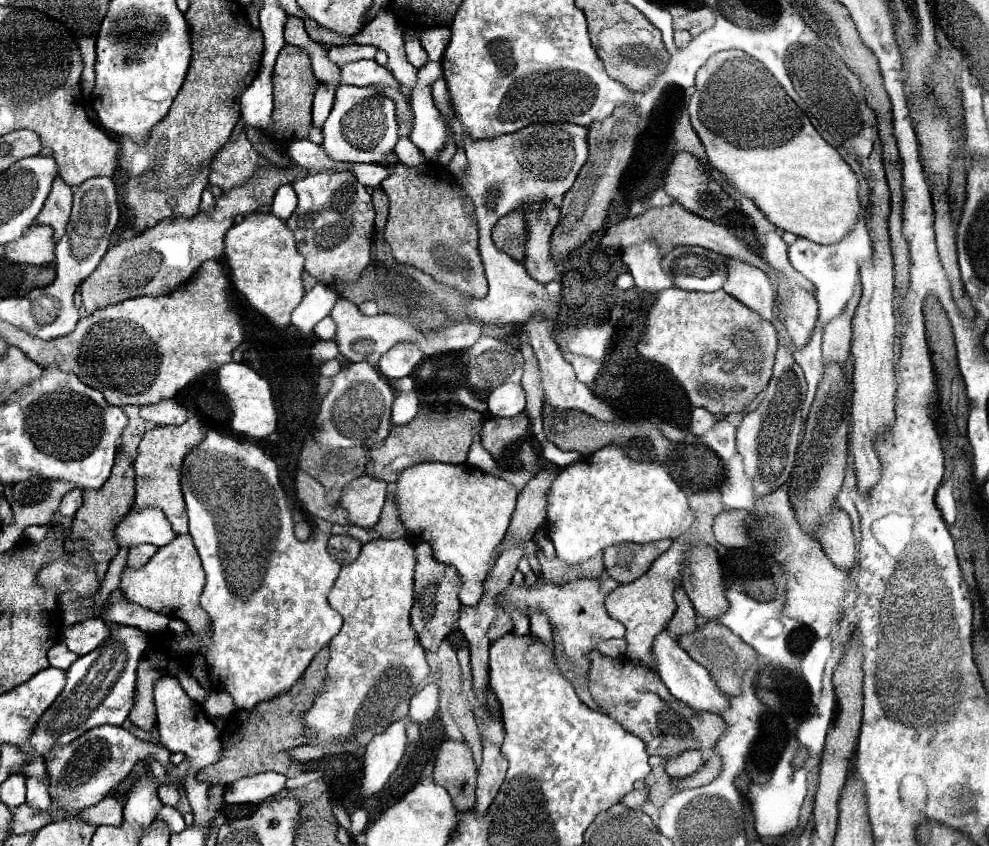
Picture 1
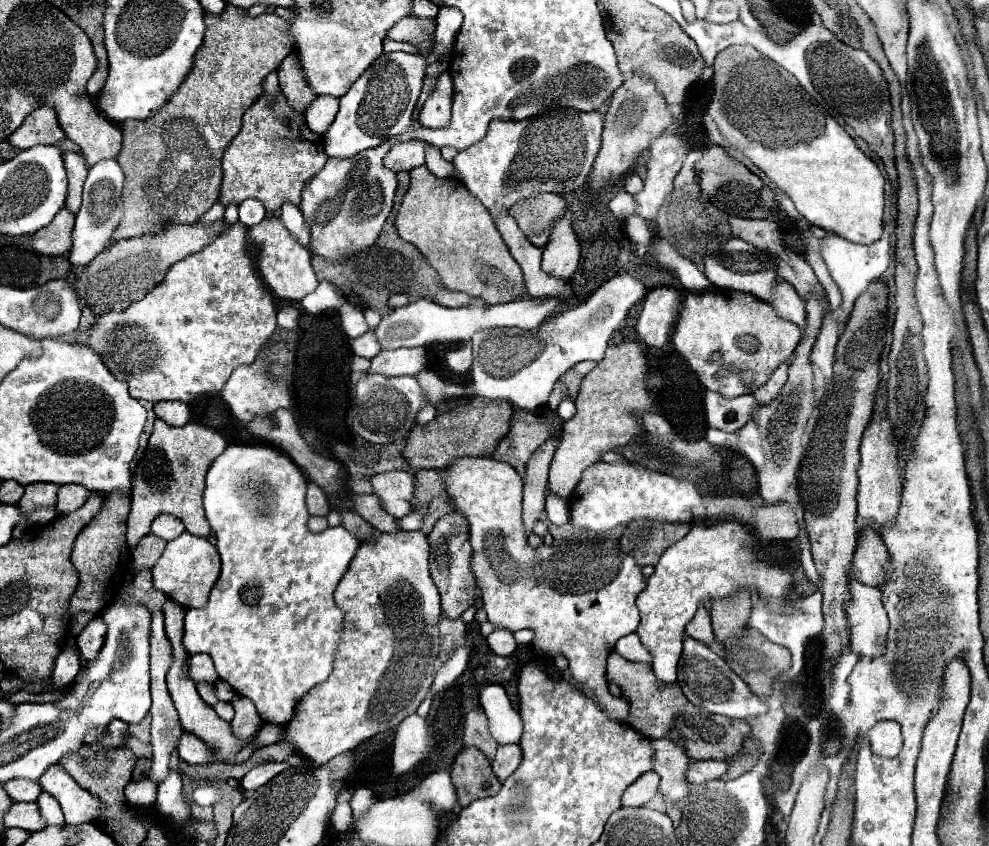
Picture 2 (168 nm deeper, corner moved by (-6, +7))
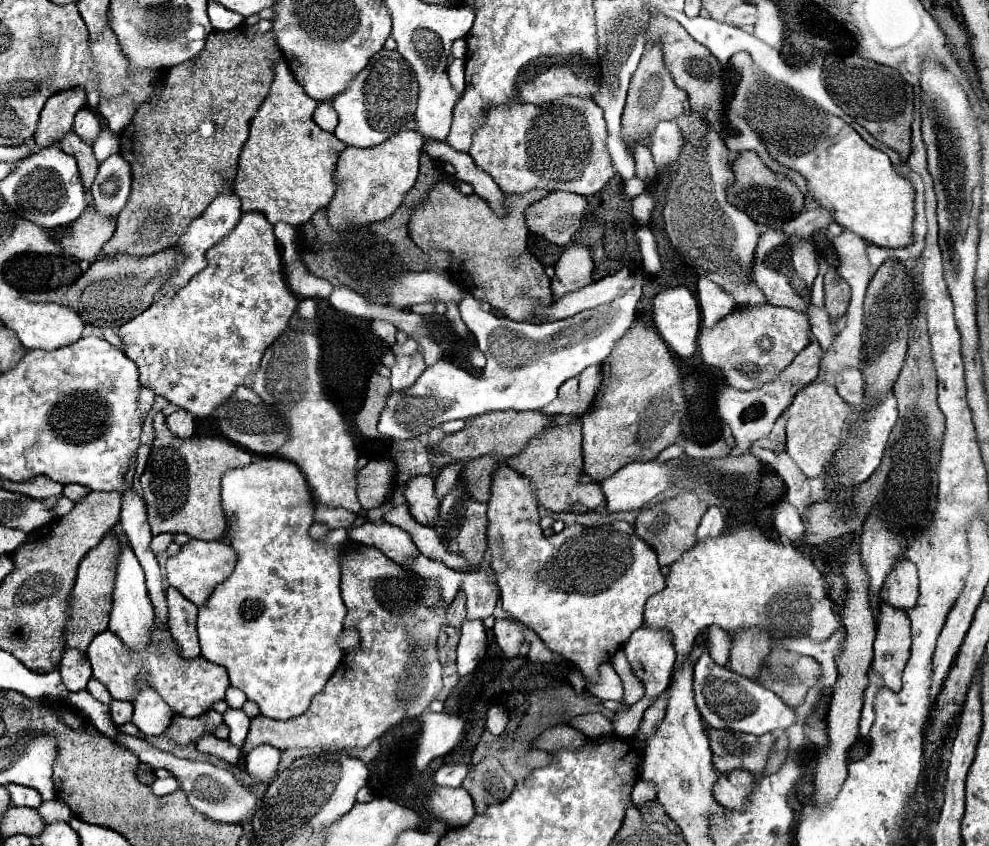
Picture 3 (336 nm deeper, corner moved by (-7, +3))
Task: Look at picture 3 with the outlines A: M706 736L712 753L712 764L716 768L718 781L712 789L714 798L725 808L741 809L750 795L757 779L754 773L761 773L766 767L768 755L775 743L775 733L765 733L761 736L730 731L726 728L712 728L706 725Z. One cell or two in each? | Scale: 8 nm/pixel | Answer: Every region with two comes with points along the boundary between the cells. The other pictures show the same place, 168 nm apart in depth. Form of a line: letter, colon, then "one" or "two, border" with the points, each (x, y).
A: two, border (717, 772), (743, 769), (748, 770), (752, 774)

